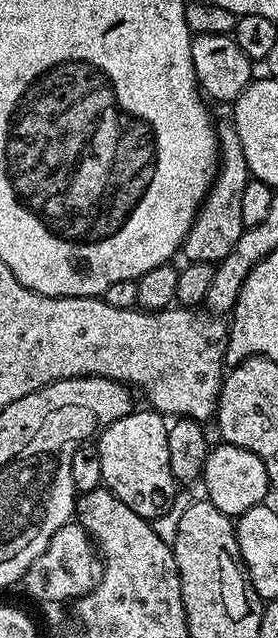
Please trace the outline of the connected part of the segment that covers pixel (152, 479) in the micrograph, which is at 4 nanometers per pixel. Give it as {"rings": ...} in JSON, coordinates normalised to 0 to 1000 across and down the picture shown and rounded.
{"rings":[[[475,643],[450,655],[421,655],[349,683],[349,701],[363,718],[371,759],[478,806],[554,817],[608,793],[622,793],[637,776],[637,754],[608,732],[604,660],[554,643],[500,646]]]}

